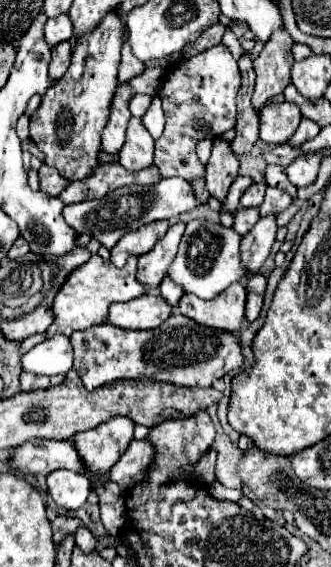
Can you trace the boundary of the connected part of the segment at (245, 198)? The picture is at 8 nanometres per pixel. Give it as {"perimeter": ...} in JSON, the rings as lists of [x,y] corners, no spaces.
{"perimeter":[[[254,183],[254,185],[248,187],[246,193],[242,195],[240,205],[242,205],[242,207],[260,207],[262,201],[264,201],[264,191],[266,191],[266,185],[264,185],[264,183]]]}

